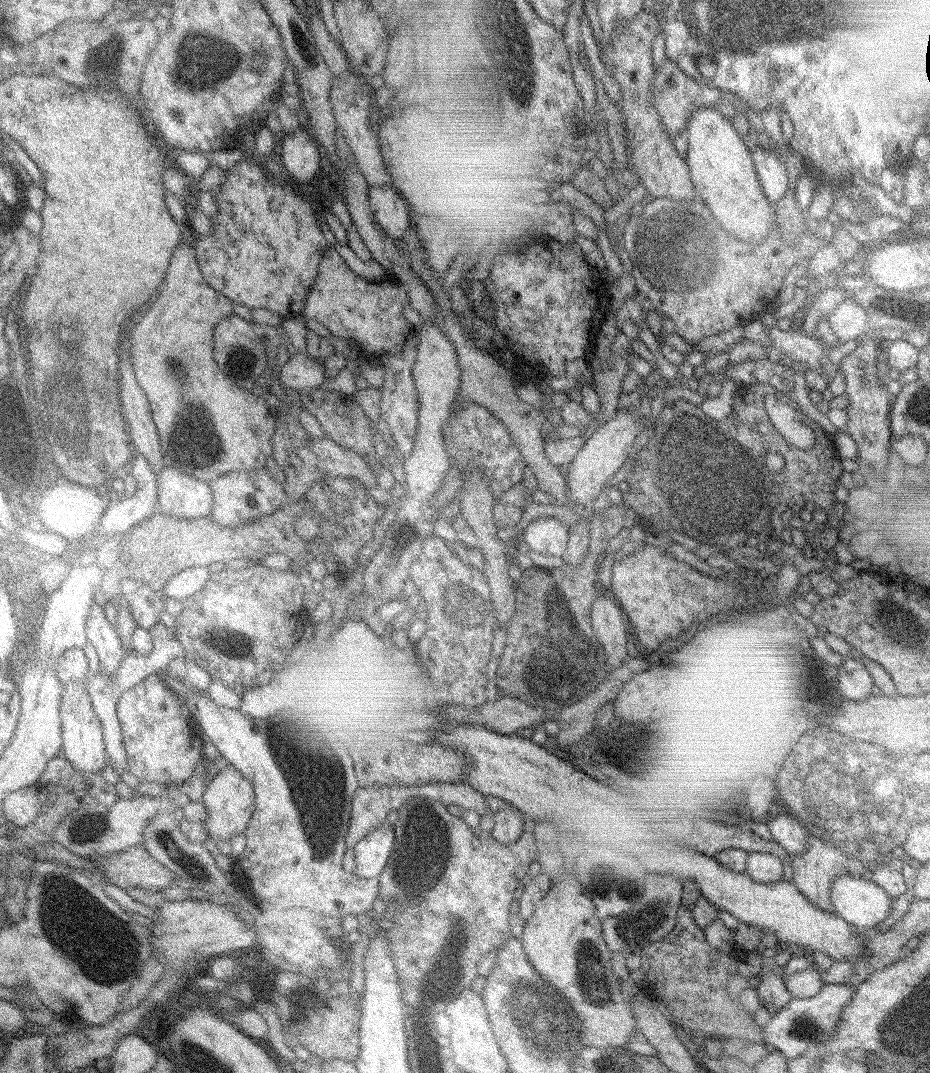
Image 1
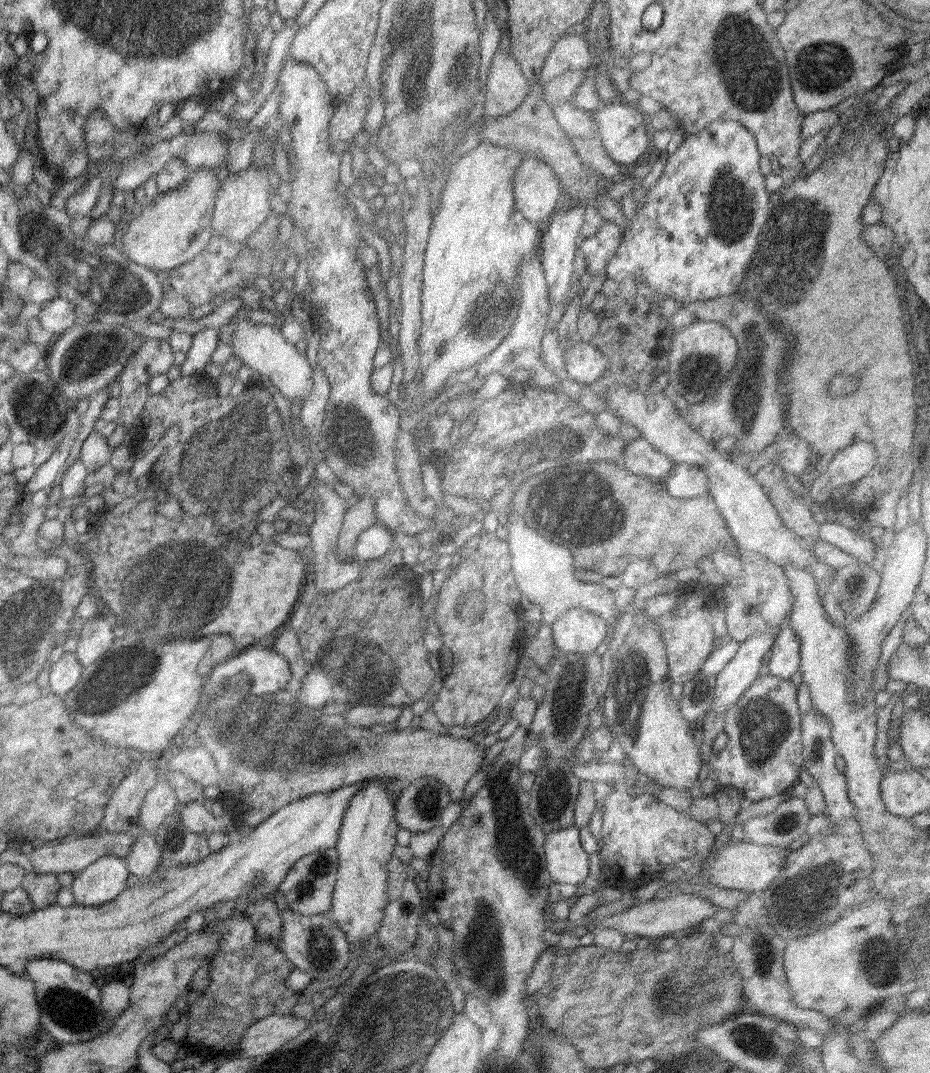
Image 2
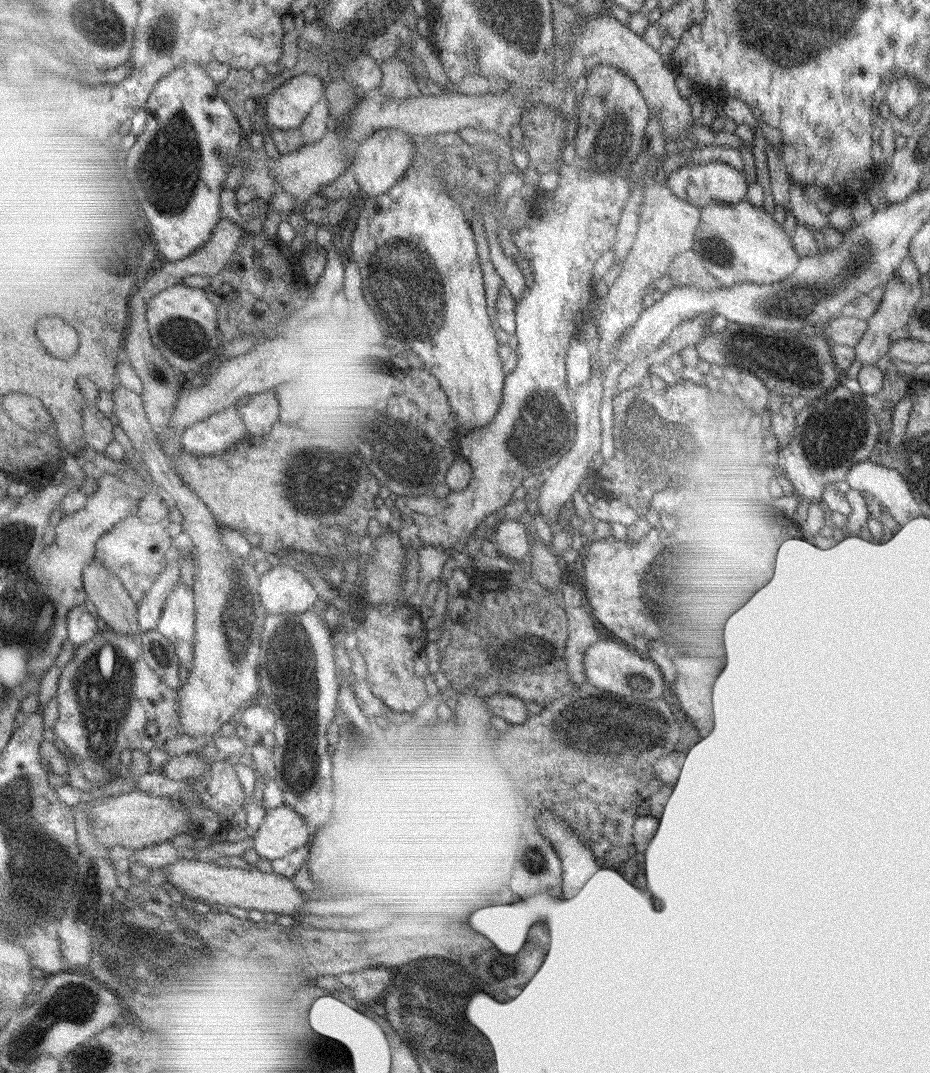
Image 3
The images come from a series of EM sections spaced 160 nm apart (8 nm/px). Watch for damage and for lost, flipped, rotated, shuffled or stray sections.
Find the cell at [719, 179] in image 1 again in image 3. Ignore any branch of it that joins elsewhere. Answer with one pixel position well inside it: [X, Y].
[737, 244]

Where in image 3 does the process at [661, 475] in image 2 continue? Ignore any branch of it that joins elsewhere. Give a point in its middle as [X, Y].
[259, 414]

